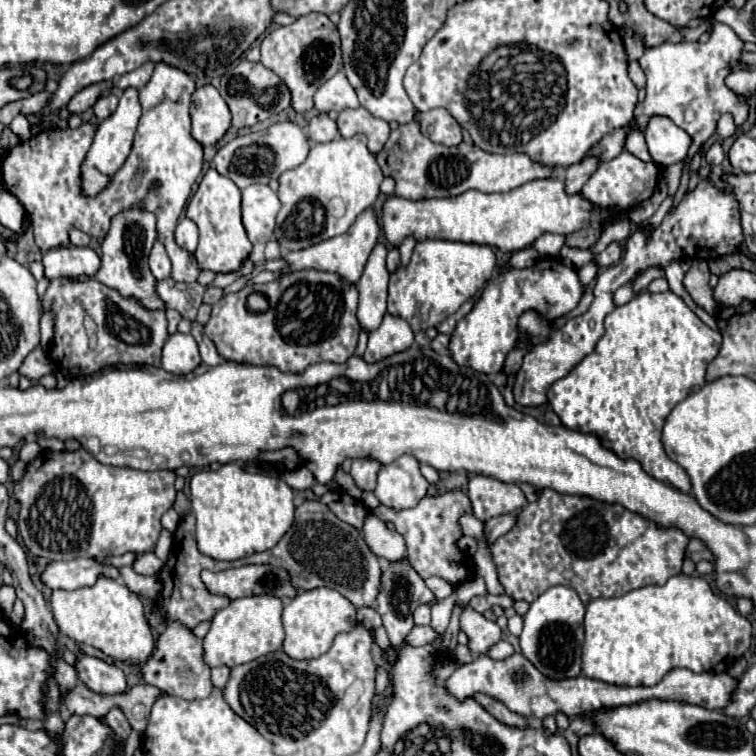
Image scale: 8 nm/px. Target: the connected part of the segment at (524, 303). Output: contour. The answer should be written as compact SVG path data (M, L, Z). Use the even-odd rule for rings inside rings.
M539 259L535 261L535 265L527 269L505 267L483 289L481 299L471 309L471 313L457 323L457 329L453 331L449 343L455 363L483 373L499 373L507 353L515 349L517 335L519 335L517 319L523 311L535 309L547 321L553 321L573 311L581 297L583 297L583 285L579 281L577 269L567 267L557 259Z

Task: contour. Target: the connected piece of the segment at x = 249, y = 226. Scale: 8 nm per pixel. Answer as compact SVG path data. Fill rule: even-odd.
M249 185L243 189L241 213L243 213L243 227L247 231L249 241L253 243L251 259L257 265L265 263L263 251L267 241L273 237L275 217L279 213L279 197L269 185Z

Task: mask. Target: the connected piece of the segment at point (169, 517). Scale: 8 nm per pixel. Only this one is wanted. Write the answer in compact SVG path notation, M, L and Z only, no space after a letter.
M169 509L169 511L161 517L161 525L163 525L167 531L173 533L173 531L177 529L177 525L179 525L179 519L181 519L181 517L177 515L177 511L175 511L175 509Z

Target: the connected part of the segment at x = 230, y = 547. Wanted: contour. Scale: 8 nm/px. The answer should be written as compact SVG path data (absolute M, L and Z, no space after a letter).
M239 463L221 465L217 471L197 471L191 477L191 511L197 519L197 545L207 557L233 561L253 553L273 549L279 539L289 531L293 523L293 489L281 477L269 477L261 473L247 473Z

